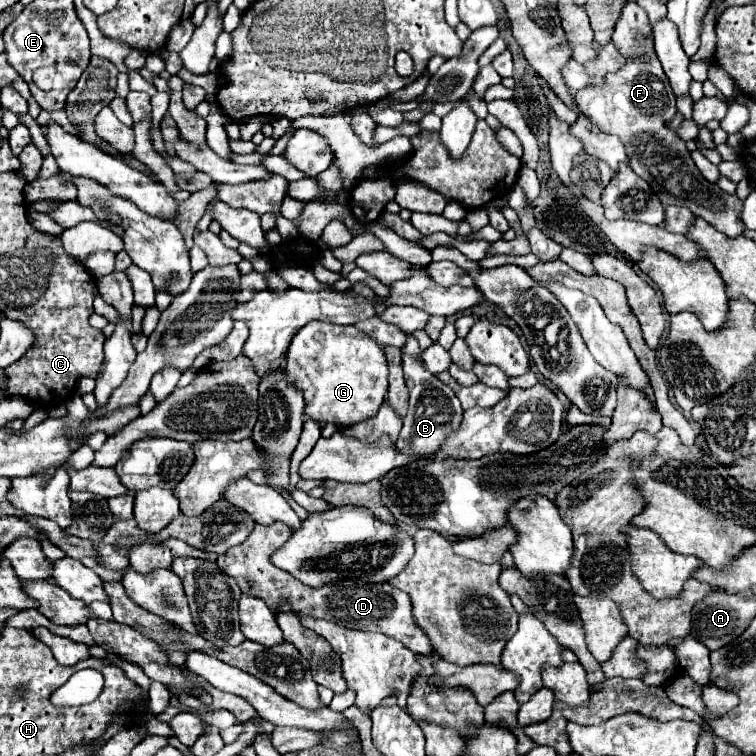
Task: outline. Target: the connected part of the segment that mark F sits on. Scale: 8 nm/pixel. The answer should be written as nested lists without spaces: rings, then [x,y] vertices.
[[[650,53],[648,57],[650,57],[650,61],[646,61],[646,63],[644,61],[626,61],[626,65],[624,65],[624,69],[620,73],[608,75],[604,87],[584,87],[584,89],[580,89],[576,93],[576,105],[600,131],[620,137],[620,141],[626,147],[630,167],[634,169],[636,175],[640,175],[642,179],[648,181],[648,185],[658,195],[662,205],[686,207],[696,217],[702,217],[706,223],[710,223],[718,231],[722,231],[722,233],[726,233],[730,237],[740,237],[744,233],[744,229],[746,229],[746,225],[740,219],[742,205],[744,205],[742,199],[738,199],[738,195],[730,195],[730,193],[722,191],[718,185],[708,183],[700,175],[700,171],[696,169],[696,165],[694,165],[694,161],[690,157],[690,151],[686,149],[686,143],[668,127],[668,123],[676,115],[676,97],[672,93],[672,87],[670,87],[668,79],[666,79],[656,55]]]

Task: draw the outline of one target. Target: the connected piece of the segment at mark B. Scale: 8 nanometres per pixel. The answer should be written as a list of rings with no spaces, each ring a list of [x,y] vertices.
[[[408,335],[408,343],[402,349],[402,365],[404,365],[406,385],[410,389],[410,407],[408,407],[408,415],[404,417],[400,439],[396,443],[396,451],[414,455],[414,457],[432,457],[444,445],[448,435],[454,429],[458,429],[458,425],[462,421],[462,407],[460,407],[458,397],[454,395],[454,391],[448,385],[444,385],[442,381],[438,381],[424,367],[424,363],[418,363],[414,359],[414,355],[418,355],[418,353],[422,353],[422,351],[416,345],[416,339],[412,339],[412,335]]]

